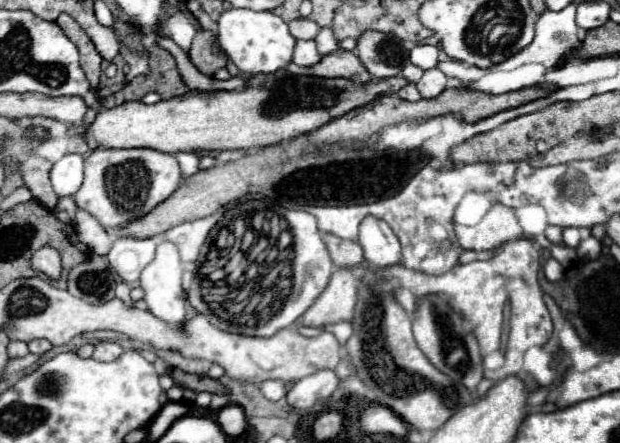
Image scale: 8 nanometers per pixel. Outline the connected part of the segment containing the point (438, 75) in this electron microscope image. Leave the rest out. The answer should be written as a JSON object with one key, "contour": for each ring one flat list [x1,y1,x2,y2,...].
{"contour":[[429,69,417,83,417,89,423,99,435,99,447,89,447,77,439,69]]}

